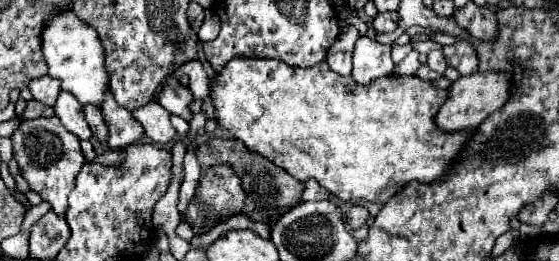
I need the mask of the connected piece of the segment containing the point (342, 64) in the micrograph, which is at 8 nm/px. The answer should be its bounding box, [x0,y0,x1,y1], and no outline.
[327,52,353,76]

